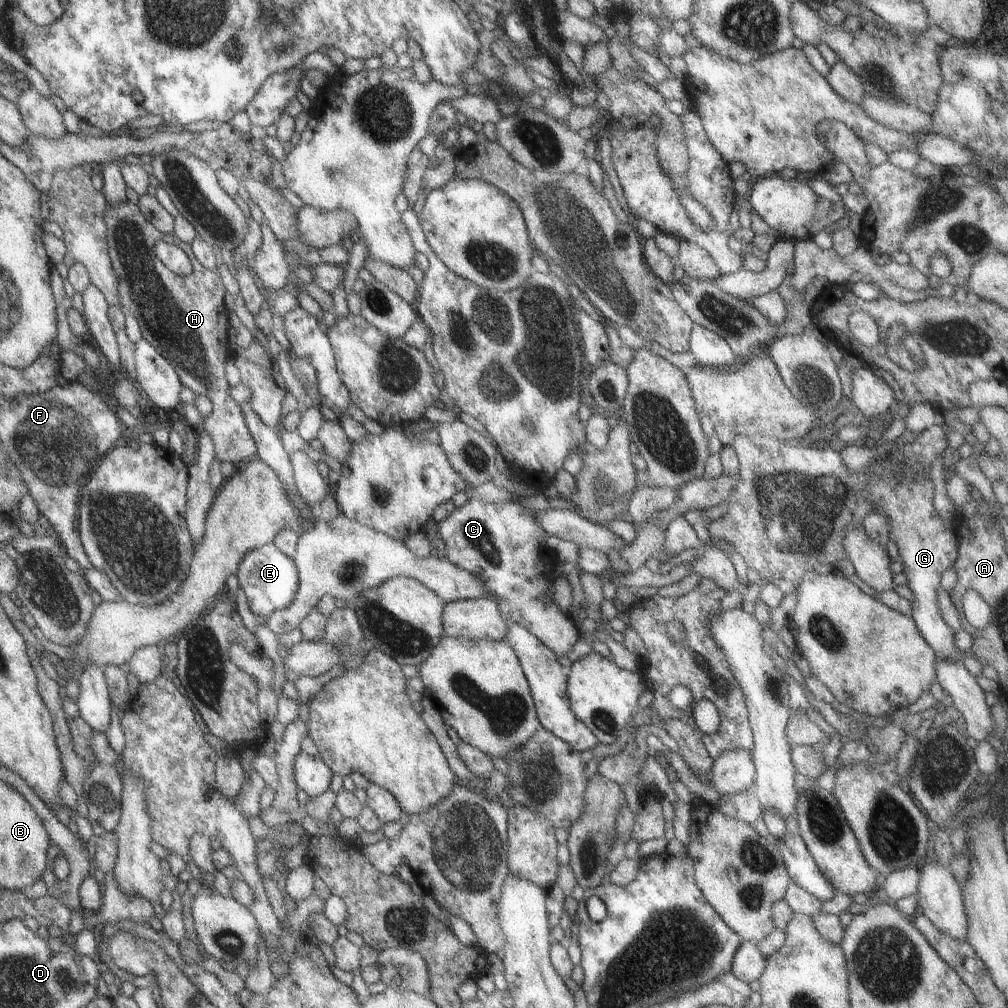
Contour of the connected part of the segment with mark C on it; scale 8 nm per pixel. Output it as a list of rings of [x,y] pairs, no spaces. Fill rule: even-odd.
[[[468,498],[463,506],[437,523],[436,530],[446,549],[445,559],[483,580],[504,620],[521,624],[557,656],[571,649],[579,639],[578,622],[561,612],[551,599],[543,598],[550,577],[539,562],[538,546],[541,550],[547,535],[535,522],[531,510],[512,501],[487,504]]]

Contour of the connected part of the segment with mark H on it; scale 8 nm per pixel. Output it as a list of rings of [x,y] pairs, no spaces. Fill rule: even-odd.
[[[126,201],[126,202],[119,202],[119,204],[115,204],[115,206],[105,206],[105,210],[103,210],[103,218],[101,218],[101,220],[103,220],[103,224],[105,224],[105,244],[107,244],[107,256],[109,256],[109,260],[111,260],[111,268],[113,268],[113,272],[115,272],[115,278],[117,278],[117,300],[119,300],[119,306],[123,306],[123,308],[125,308],[125,310],[127,310],[127,312],[128,312],[128,313],[131,313],[131,315],[132,315],[132,316],[133,316],[133,317],[134,317],[134,318],[135,318],[135,319],[136,319],[136,320],[137,320],[137,323],[138,323],[138,324],[139,324],[139,329],[140,329],[140,330],[141,330],[141,338],[143,338],[143,340],[145,340],[145,341],[147,341],[147,342],[148,342],[148,344],[149,344],[149,345],[150,345],[150,346],[153,346],[153,348],[155,348],[155,349],[156,349],[156,350],[157,350],[157,351],[158,351],[158,352],[159,352],[159,353],[160,353],[160,354],[161,354],[161,356],[163,356],[163,358],[165,358],[165,360],[167,360],[167,362],[169,362],[169,364],[171,364],[171,366],[173,366],[173,370],[175,370],[175,374],[177,374],[177,377],[178,377],[178,378],[179,378],[179,382],[181,382],[181,385],[182,385],[182,386],[184,386],[184,387],[187,387],[187,388],[188,388],[188,389],[189,389],[189,390],[190,390],[190,391],[191,391],[191,392],[193,392],[193,393],[195,393],[195,394],[198,394],[198,395],[207,395],[207,398],[208,398],[208,400],[209,400],[209,401],[210,401],[210,404],[211,404],[211,405],[212,405],[212,408],[211,408],[211,411],[210,411],[210,412],[209,412],[209,413],[208,413],[208,414],[207,414],[207,415],[205,415],[205,416],[204,416],[204,418],[203,418],[203,420],[204,420],[204,421],[203,421],[203,422],[202,422],[202,423],[201,423],[201,425],[200,425],[200,426],[199,426],[199,429],[198,429],[198,430],[197,430],[197,431],[203,431],[203,432],[205,432],[205,434],[207,434],[207,436],[209,436],[209,438],[211,438],[211,442],[213,442],[213,448],[214,448],[214,456],[215,456],[215,458],[217,458],[217,460],[219,460],[219,461],[220,461],[220,462],[230,462],[230,463],[231,463],[231,464],[232,464],[232,465],[233,465],[233,466],[235,466],[235,467],[236,467],[236,466],[238,466],[238,465],[240,465],[240,464],[243,464],[243,463],[244,463],[244,462],[245,462],[245,461],[246,461],[246,460],[247,460],[247,459],[248,459],[248,458],[250,458],[250,457],[251,457],[251,456],[253,456],[253,455],[255,455],[255,454],[256,454],[256,447],[255,447],[255,444],[254,444],[254,441],[253,441],[253,440],[252,440],[252,439],[251,439],[251,436],[250,436],[250,435],[249,435],[249,432],[248,432],[248,431],[247,431],[247,428],[246,428],[246,427],[245,427],[245,422],[244,422],[244,419],[243,419],[243,416],[242,416],[242,413],[241,413],[241,410],[240,410],[240,406],[239,406],[239,405],[237,405],[237,404],[235,404],[235,402],[233,402],[233,400],[231,400],[231,398],[227,398],[227,388],[228,388],[228,384],[227,384],[227,383],[226,383],[226,382],[225,382],[225,380],[224,380],[224,379],[223,379],[223,376],[224,376],[224,374],[223,374],[223,372],[224,372],[224,367],[225,367],[225,366],[226,366],[226,362],[227,362],[227,361],[228,361],[228,360],[230,360],[230,347],[228,347],[228,345],[227,345],[227,341],[226,341],[226,337],[227,337],[227,329],[228,329],[228,328],[229,328],[229,325],[228,325],[228,312],[227,312],[227,311],[226,311],[226,309],[225,309],[225,308],[224,308],[224,303],[223,303],[223,297],[224,297],[224,295],[225,295],[225,294],[226,294],[226,292],[225,292],[225,290],[224,290],[224,287],[223,287],[223,286],[222,286],[222,282],[221,282],[221,280],[220,280],[220,277],[219,277],[219,275],[218,275],[218,273],[217,273],[217,271],[216,271],[216,270],[206,270],[206,269],[205,269],[205,268],[203,268],[203,266],[200,266],[200,265],[199,265],[199,264],[198,264],[198,263],[197,263],[197,262],[196,262],[196,260],[195,260],[195,259],[194,259],[194,258],[192,258],[192,255],[191,255],[191,250],[190,250],[190,249],[189,249],[189,244],[184,244],[184,243],[183,243],[183,242],[180,242],[180,241],[179,241],[179,240],[177,240],[177,238],[175,238],[175,236],[173,236],[173,234],[172,234],[172,233],[166,233],[166,234],[163,234],[163,232],[159,232],[159,230],[156,230],[156,229],[155,229],[155,228],[154,228],[154,227],[153,227],[153,226],[151,226],[151,224],[149,224],[149,222],[147,222],[147,220],[144,220],[144,218],[143,218],[143,216],[141,216],[141,212],[139,212],[139,208],[137,208],[137,206],[136,206],[136,205],[135,205],[135,204],[132,204],[132,203],[131,203],[131,202],[128,202],[128,201]],[[142,238],[161,238],[161,239],[162,239],[162,241],[164,241],[164,242],[167,242],[167,243],[172,243],[172,244],[173,244],[173,245],[174,245],[174,246],[177,246],[177,248],[179,248],[179,249],[180,249],[180,250],[181,250],[181,251],[182,251],[182,252],[185,252],[185,254],[187,254],[187,256],[188,256],[188,257],[190,257],[190,258],[192,258],[192,259],[191,259],[191,265],[192,265],[192,270],[191,270],[191,272],[189,272],[189,274],[187,274],[187,275],[177,275],[177,274],[174,274],[174,273],[173,273],[173,272],[170,272],[170,271],[169,271],[169,270],[168,270],[168,269],[167,269],[167,268],[165,268],[165,266],[163,266],[163,264],[161,264],[161,262],[159,262],[159,260],[157,260],[157,258],[156,258],[156,257],[155,257],[155,256],[154,256],[154,255],[153,255],[153,252],[152,252],[152,250],[151,250],[151,248],[147,248],[147,246],[145,246],[145,245],[144,245],[144,242],[143,242],[143,240],[142,240]]]

